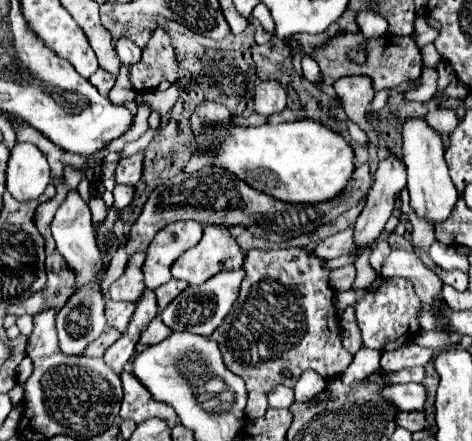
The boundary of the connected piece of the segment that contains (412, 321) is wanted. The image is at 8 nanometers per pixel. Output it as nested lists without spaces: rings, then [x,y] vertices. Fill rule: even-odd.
[[[386,277],[380,287],[376,287],[374,291],[366,291],[366,295],[354,305],[354,309],[356,309],[356,323],[362,331],[364,347],[384,351],[394,347],[406,333],[408,341],[418,335],[420,299],[416,299],[412,281],[404,277]]]

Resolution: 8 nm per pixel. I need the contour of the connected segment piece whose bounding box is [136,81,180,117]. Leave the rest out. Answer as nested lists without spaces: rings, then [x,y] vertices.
[[[176,81],[166,91],[156,89],[156,91],[148,91],[148,93],[144,93],[144,91],[136,93],[136,103],[146,103],[146,105],[150,105],[150,109],[160,111],[160,115],[164,117],[172,109],[172,105],[176,103],[178,93],[180,93],[180,85]]]

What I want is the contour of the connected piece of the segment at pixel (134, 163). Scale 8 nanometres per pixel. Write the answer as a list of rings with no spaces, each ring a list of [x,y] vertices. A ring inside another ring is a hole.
[[[136,153],[132,157],[120,159],[116,173],[114,173],[114,181],[116,185],[136,185],[140,181],[140,163],[142,163],[142,153]]]

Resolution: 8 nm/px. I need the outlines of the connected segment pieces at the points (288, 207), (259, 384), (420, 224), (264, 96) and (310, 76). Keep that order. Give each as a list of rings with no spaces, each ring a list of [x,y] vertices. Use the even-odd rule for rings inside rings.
[[[358,165],[354,169],[352,179],[348,181],[344,193],[340,193],[338,197],[334,197],[330,201],[314,203],[314,205],[302,205],[302,203],[294,205],[294,203],[284,203],[284,201],[272,199],[260,191],[254,191],[244,181],[240,181],[234,175],[228,175],[226,171],[220,171],[220,169],[208,169],[208,171],[200,171],[194,175],[178,173],[176,177],[168,179],[166,183],[162,183],[160,187],[156,187],[150,193],[150,197],[142,209],[142,215],[132,225],[126,247],[114,251],[112,261],[108,263],[108,269],[106,269],[108,279],[100,283],[100,289],[104,291],[104,295],[108,295],[108,287],[122,275],[128,255],[132,255],[132,251],[138,251],[138,249],[146,251],[146,245],[150,243],[150,239],[160,229],[164,229],[166,225],[170,225],[174,221],[192,219],[192,221],[200,221],[206,225],[224,225],[224,227],[238,225],[238,227],[250,231],[254,237],[262,237],[272,243],[282,243],[282,241],[302,235],[302,231],[312,233],[314,229],[330,223],[334,217],[338,217],[346,209],[354,207],[362,197],[366,197],[370,185],[372,185],[372,179],[370,179],[368,165]]]
[[[254,249],[246,255],[246,277],[240,287],[240,295],[232,311],[226,315],[226,319],[212,333],[210,339],[216,339],[220,343],[226,367],[232,373],[240,375],[246,383],[248,405],[244,413],[248,419],[254,421],[266,413],[268,409],[266,395],[272,387],[280,383],[290,383],[290,387],[294,387],[294,383],[306,369],[320,373],[324,379],[330,379],[340,375],[352,363],[352,353],[348,353],[340,343],[340,323],[328,275],[330,271],[322,263],[314,263],[314,257],[304,249],[272,249],[272,251]],[[282,369],[290,369],[292,379],[284,379],[280,375]]]
[[[406,187],[400,191],[400,211],[402,211],[402,215],[406,215],[410,219],[412,227],[414,227],[412,229],[412,247],[414,247],[416,255],[420,257],[422,253],[428,252],[431,245],[436,241],[434,227],[428,223],[428,219],[418,217],[416,211],[410,207]]]
[[[264,79],[256,85],[254,109],[270,117],[272,113],[280,113],[286,107],[286,89],[278,79]]]
[[[304,57],[302,59],[302,73],[304,73],[304,77],[308,79],[308,81],[316,81],[316,75],[320,75],[318,73],[318,67],[316,67],[316,61],[312,59],[312,57]]]

